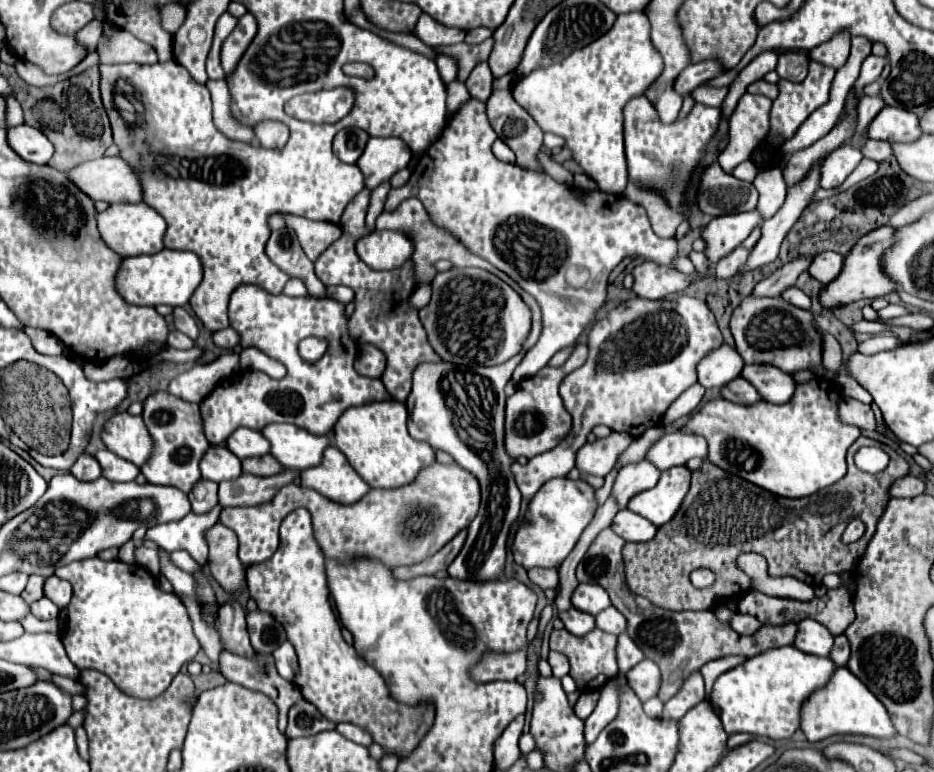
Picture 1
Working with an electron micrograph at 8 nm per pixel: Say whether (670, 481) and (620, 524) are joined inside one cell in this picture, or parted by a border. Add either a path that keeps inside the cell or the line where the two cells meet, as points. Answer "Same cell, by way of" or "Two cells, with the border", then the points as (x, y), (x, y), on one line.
Two cells, with the border (627, 507), (629, 510), (644, 516), (658, 527)

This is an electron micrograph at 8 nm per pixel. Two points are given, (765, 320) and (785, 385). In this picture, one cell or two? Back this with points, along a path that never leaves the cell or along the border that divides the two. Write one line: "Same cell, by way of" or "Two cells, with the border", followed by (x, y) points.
Two cells, with the border (744, 365), (768, 364), (771, 366), (776, 366), (777, 368), (779, 368), (779, 370), (783, 370), (783, 372), (786, 372), (787, 374), (793, 375)

